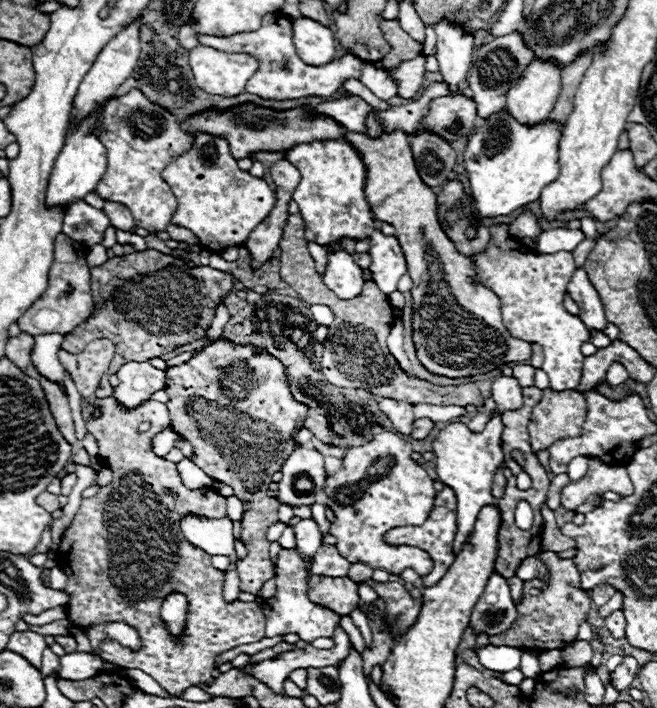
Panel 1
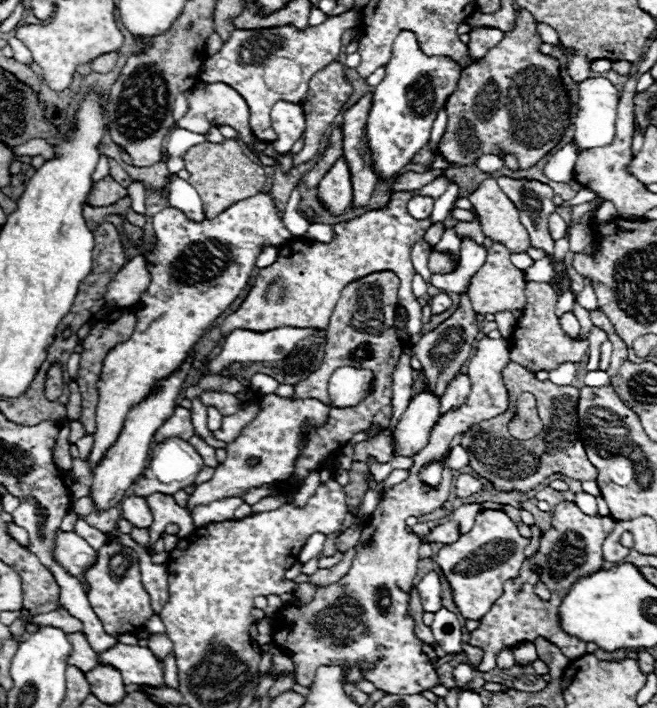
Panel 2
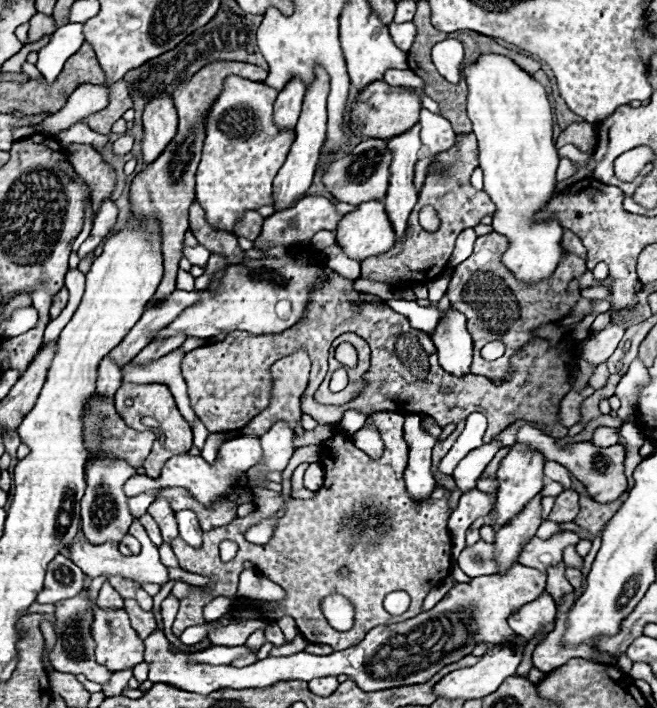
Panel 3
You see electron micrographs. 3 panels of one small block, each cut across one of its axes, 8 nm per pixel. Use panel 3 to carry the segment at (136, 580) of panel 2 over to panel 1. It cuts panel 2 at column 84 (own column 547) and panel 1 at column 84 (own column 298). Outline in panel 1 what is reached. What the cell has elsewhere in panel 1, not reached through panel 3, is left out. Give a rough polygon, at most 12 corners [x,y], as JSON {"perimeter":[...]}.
{"perimeter":[[88,652],[60,658],[60,678],[88,680],[104,660]]}

